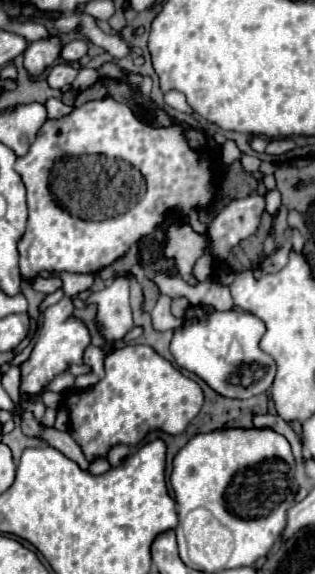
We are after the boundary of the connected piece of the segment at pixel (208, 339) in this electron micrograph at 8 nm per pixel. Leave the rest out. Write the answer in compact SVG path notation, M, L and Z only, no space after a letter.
M216 311L208 321L200 321L188 329L176 329L170 351L180 367L202 377L216 393L224 397L248 399L252 395L266 393L276 375L274 359L260 349L264 333L264 321L248 311Z

